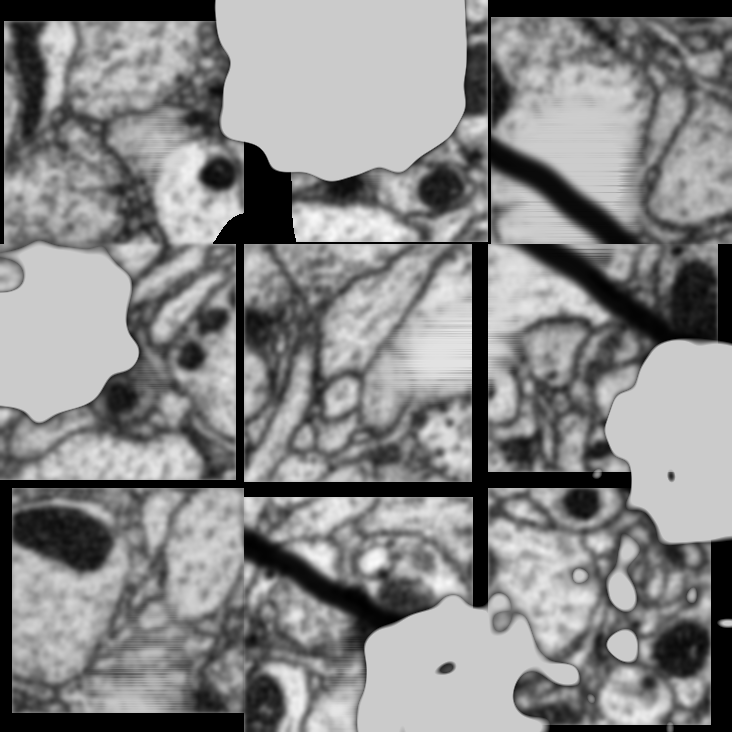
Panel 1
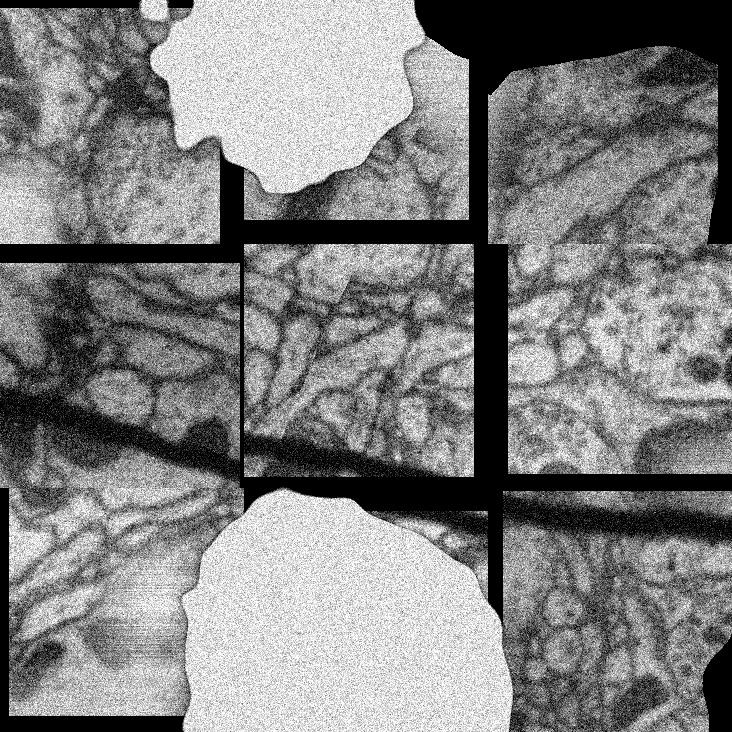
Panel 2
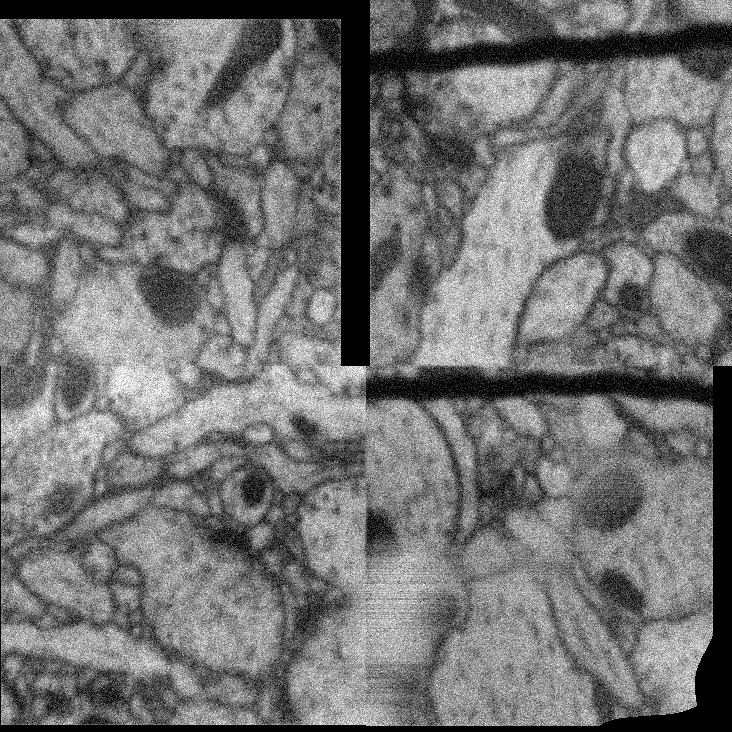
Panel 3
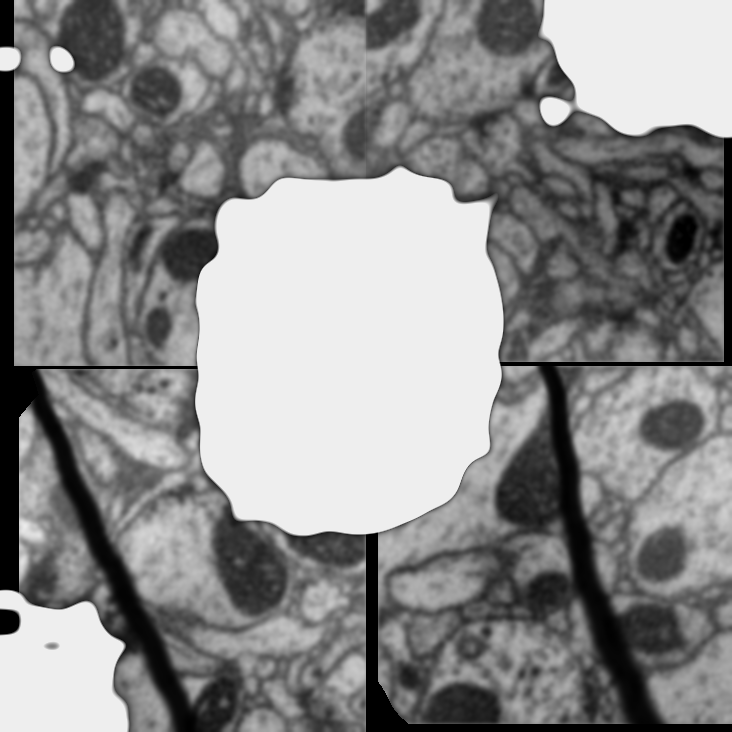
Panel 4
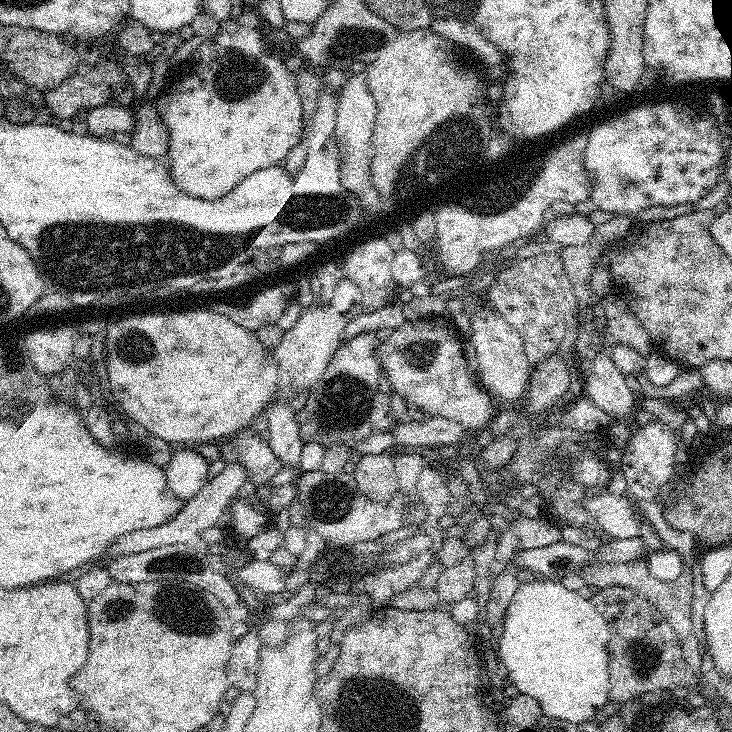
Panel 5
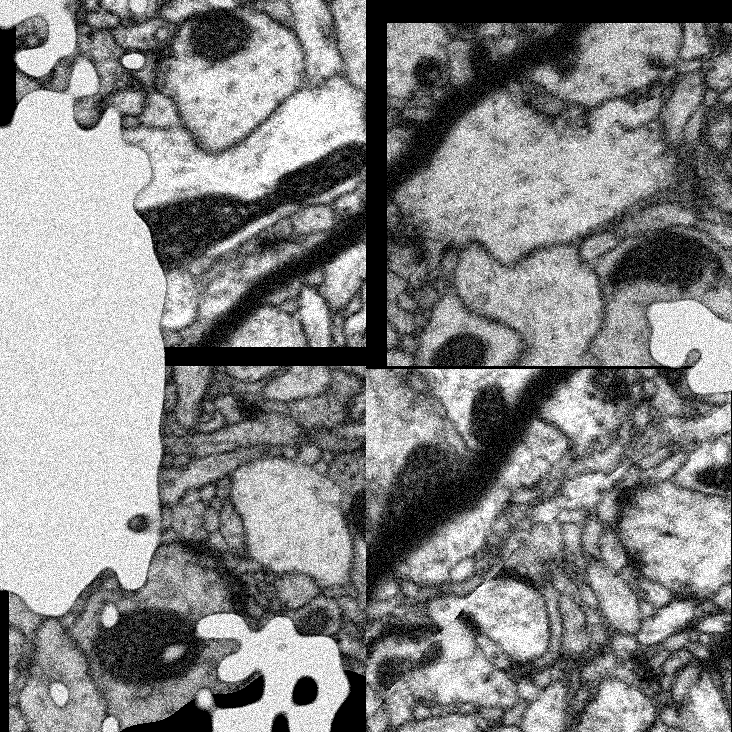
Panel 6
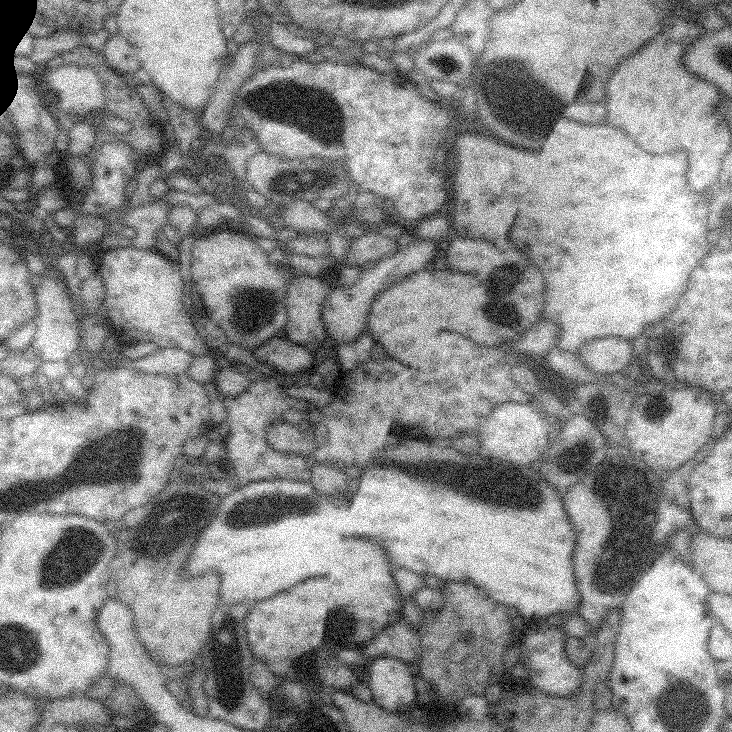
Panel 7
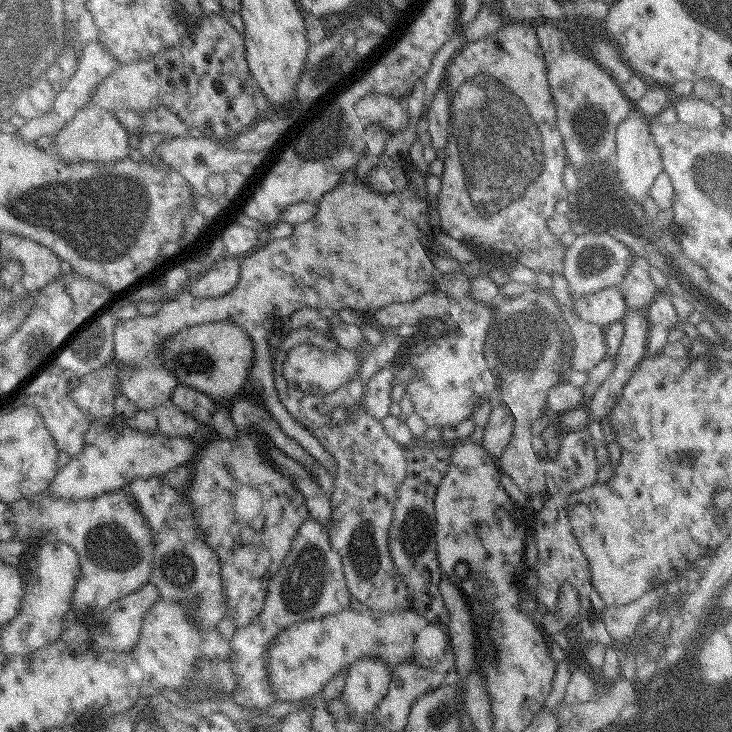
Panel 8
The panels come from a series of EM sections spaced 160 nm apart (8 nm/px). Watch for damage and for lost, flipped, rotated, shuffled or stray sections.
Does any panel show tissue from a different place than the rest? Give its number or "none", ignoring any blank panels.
8

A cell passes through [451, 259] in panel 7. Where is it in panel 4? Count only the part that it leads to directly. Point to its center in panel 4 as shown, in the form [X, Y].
[85, 221]

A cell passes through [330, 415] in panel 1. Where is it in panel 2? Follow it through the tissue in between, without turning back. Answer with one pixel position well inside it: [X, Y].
[533, 257]

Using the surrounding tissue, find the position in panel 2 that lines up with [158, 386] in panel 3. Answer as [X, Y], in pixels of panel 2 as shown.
[673, 562]

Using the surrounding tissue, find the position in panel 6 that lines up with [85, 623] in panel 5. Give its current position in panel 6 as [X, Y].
[586, 298]

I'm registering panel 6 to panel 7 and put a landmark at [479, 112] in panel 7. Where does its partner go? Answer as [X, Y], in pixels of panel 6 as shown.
[712, 231]

